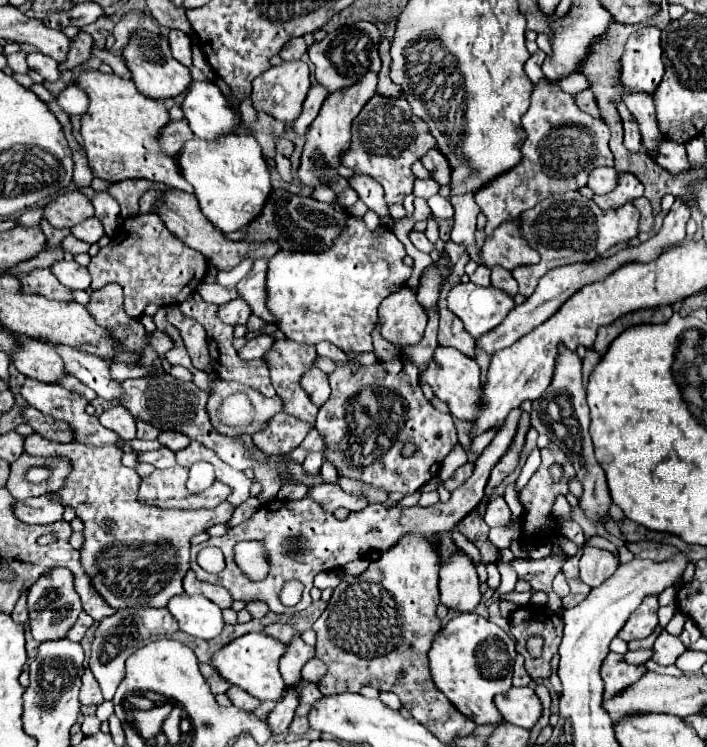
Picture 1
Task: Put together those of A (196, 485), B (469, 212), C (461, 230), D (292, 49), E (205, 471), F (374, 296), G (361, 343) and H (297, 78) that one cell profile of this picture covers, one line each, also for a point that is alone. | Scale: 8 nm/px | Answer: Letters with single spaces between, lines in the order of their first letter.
A E
B C
D
F G
H

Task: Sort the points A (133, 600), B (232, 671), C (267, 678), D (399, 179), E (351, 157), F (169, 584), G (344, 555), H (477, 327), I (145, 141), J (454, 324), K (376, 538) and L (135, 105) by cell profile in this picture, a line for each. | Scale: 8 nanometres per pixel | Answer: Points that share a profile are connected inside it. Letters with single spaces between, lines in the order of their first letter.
A F
B C
D E
G K
H
I L
J

